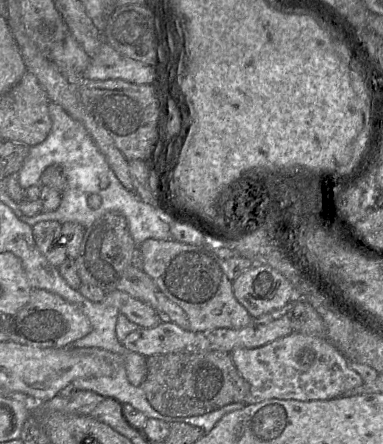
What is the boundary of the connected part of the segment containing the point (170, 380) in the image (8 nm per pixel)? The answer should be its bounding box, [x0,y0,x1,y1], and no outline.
[140,351,250,417]

